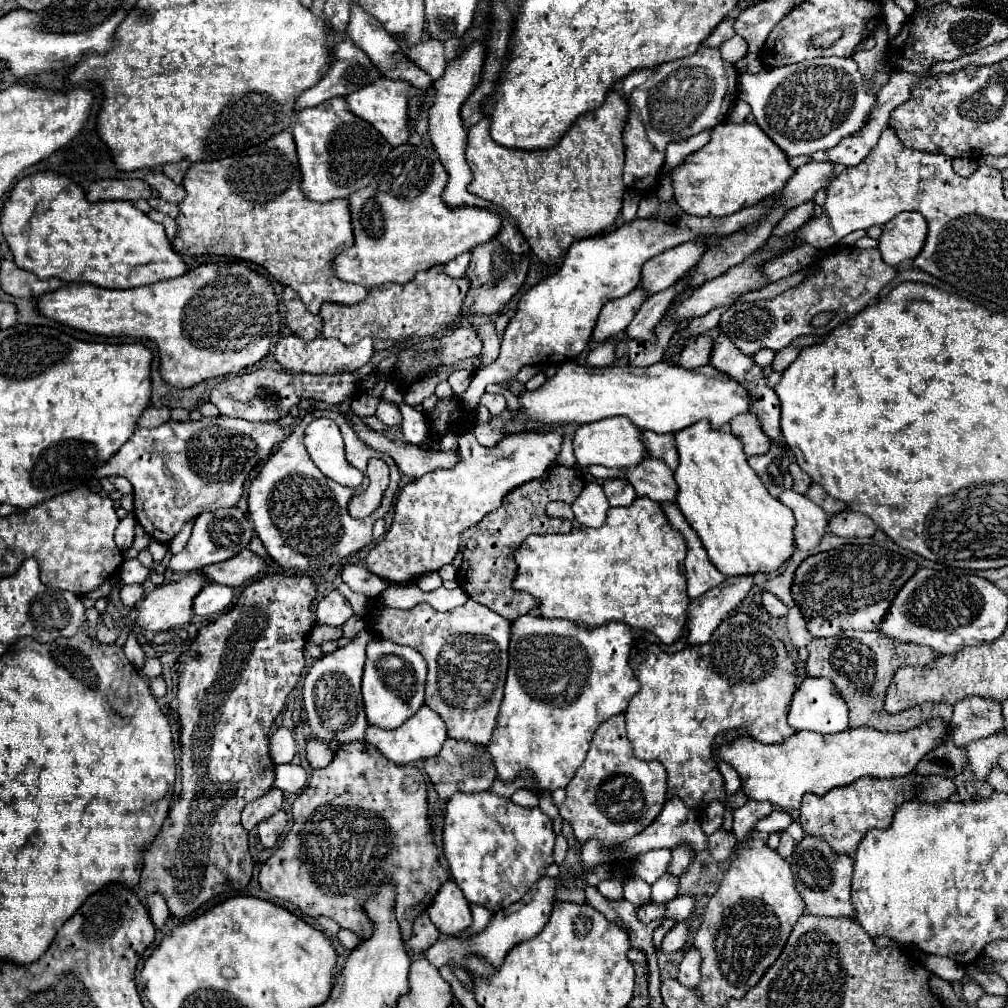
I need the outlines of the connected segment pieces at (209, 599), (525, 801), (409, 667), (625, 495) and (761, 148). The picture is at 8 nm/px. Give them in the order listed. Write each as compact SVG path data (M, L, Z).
M207 584L201 594L197 594L193 602L193 610L199 616L209 616L215 612L223 612L233 602L233 588L221 584Z
M517 790L513 796L511 796L511 800L515 802L515 804L521 804L521 806L539 806L539 796L537 796L537 792L533 792L533 790Z
M373 638L367 644L367 662L363 672L363 702L369 724L393 730L411 718L423 706L425 674L427 666L417 650Z
M607 480L603 484L603 490L611 506L629 506L637 498L633 486L627 480Z
M721 122L711 130L711 140L697 152L689 154L683 164L671 170L671 182L673 182L673 192L675 192L675 202L679 208L689 214L689 216L699 216L699 218L725 218L729 214L739 212L741 208L753 206L757 200L773 196L773 192L781 192L785 188L785 182L793 176L793 168L789 166L785 154L765 138L763 130L755 122L743 122L743 124L733 124L733 122Z

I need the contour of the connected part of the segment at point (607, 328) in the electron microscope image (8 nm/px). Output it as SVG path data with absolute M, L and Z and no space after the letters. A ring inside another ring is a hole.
M635 288L627 296L605 304L599 312L597 326L593 330L591 340L597 344L597 342L603 342L603 340L623 332L629 326L629 322L633 320L633 316L637 314L639 306L645 302L645 298L647 298L647 294L641 292L639 288Z

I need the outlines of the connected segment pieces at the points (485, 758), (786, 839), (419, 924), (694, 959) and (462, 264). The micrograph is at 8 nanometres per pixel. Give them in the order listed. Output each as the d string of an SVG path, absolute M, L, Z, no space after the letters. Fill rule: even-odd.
M447 738L440 753L429 760L425 760L425 772L433 782L433 788L439 792L443 800L449 800L455 792L483 792L489 790L491 782L497 778L497 772L491 764L491 758L487 750L479 744L471 742L457 742L452 738ZM477 748L477 750L475 750ZM477 752L477 760L475 760Z
M781 832L781 842L779 842L777 852L779 852L783 858L787 858L787 856L793 852L793 848L795 848L795 840L793 840L787 832Z
M419 916L413 924L413 936L409 940L413 952L425 952L429 944L433 944L439 938L437 926L429 920L429 916Z
M689 948L689 952L685 954L683 962L679 964L679 974L677 980L687 986L687 988L697 988L699 986L699 966L701 964L701 956L698 950Z
M469 252L459 254L457 258L453 258L451 262L445 264L445 272L447 272L449 276L453 276L453 278L461 278L461 276L465 276L465 270L467 270L467 264L469 264L469 258L471 258Z

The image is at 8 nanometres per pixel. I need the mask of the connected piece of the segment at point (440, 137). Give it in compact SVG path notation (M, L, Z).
M475 42L471 46L467 46L457 60L449 62L449 66L445 68L445 74L435 82L437 88L437 98L433 108L429 110L429 136L431 142L441 158L441 162L447 166L447 174L449 174L449 184L443 190L443 200L447 206L481 206L481 208L495 208L491 202L481 200L479 196L473 196L471 192L467 192L467 182L471 182L471 170L467 166L465 160L465 144L467 144L467 134L461 122L461 106L467 100L467 96L475 90L475 86L479 84L481 78L481 66L483 66L483 58L485 58L485 46Z

